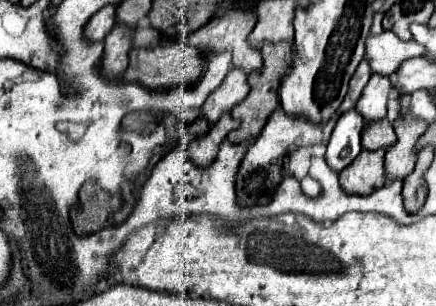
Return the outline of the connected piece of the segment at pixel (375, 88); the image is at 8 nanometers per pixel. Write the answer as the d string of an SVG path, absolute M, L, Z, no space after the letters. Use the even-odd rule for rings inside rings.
M372 75L356 107L356 111L364 117L364 121L370 123L386 117L388 93L390 93L390 79L384 75Z

